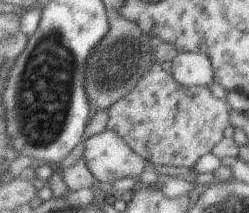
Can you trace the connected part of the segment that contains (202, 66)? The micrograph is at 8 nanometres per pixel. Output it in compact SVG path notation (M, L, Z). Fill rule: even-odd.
M179 53L171 70L187 87L208 87L216 82L213 60L206 53Z

